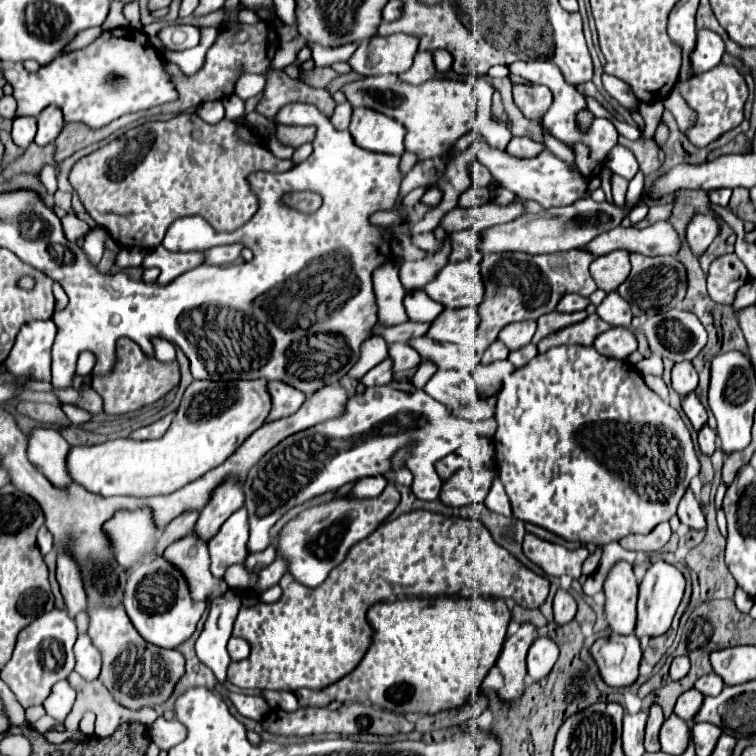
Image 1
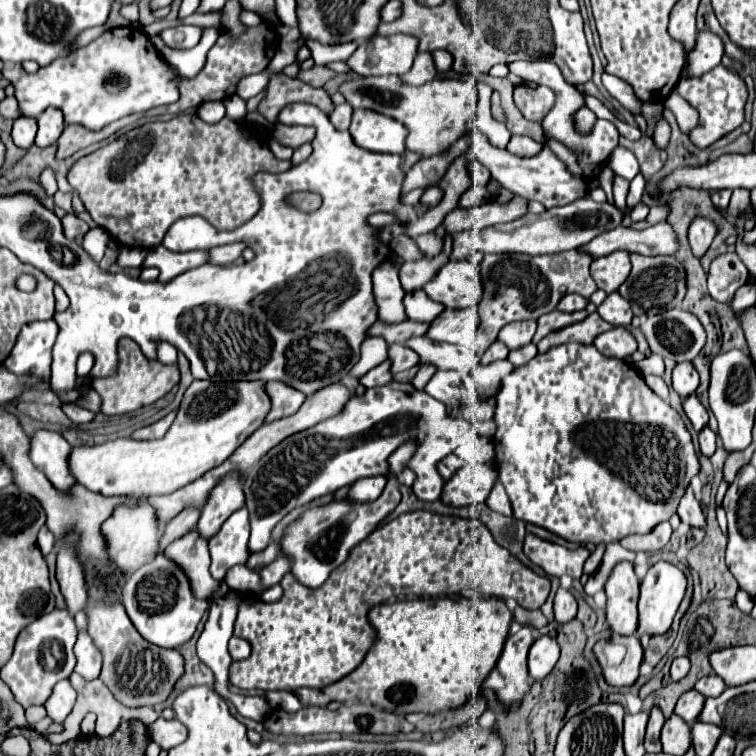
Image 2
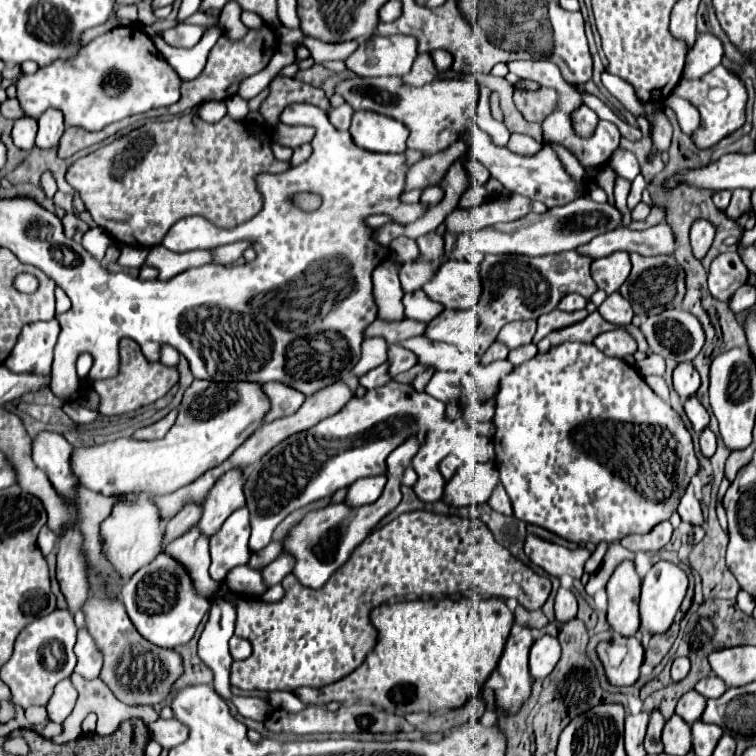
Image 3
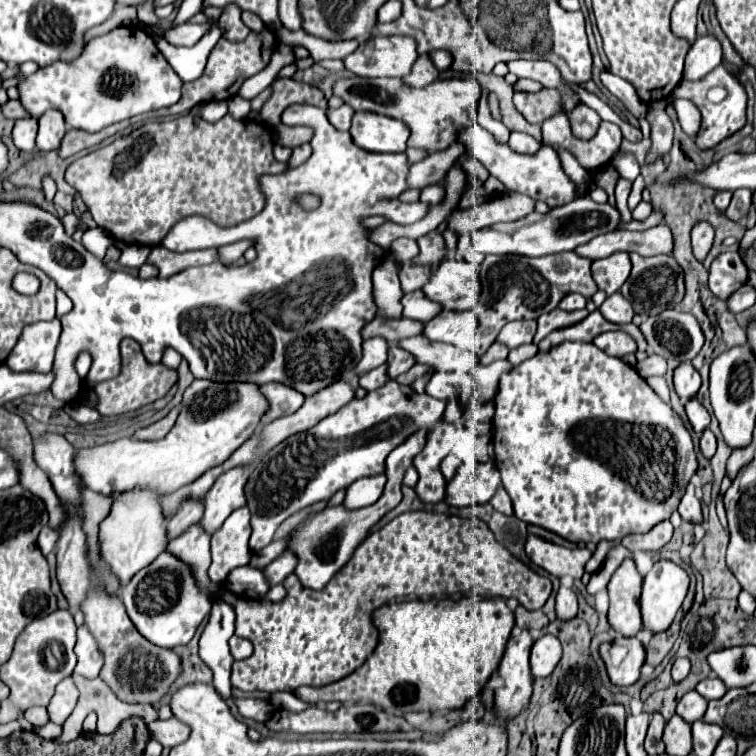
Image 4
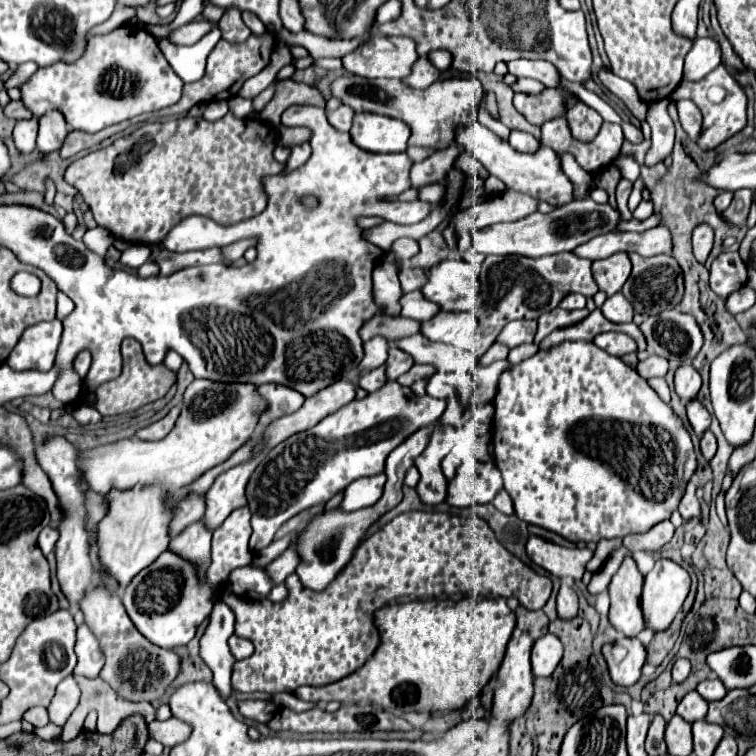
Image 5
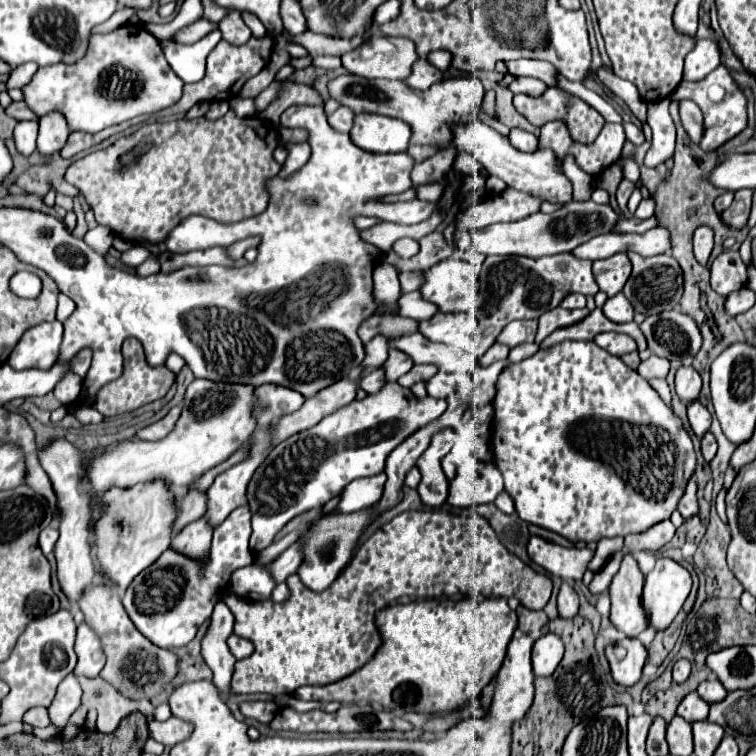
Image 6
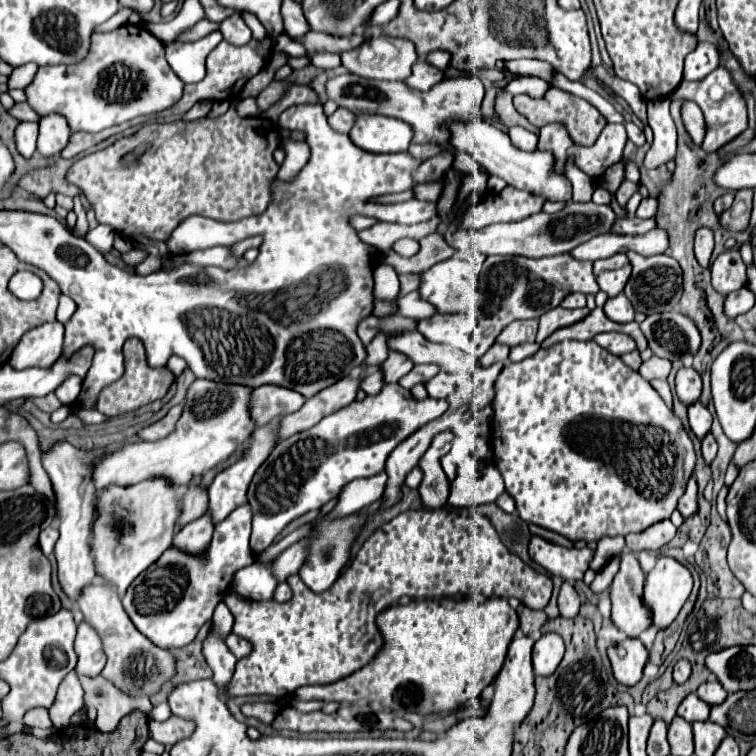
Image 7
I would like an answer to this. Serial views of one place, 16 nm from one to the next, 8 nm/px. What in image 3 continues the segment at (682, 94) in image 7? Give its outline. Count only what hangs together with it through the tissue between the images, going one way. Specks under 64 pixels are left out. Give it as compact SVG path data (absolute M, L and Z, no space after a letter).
M722 64L716 66L712 72L702 76L700 80L681 79L674 93L686 100L690 100L700 110L700 128L694 134L694 142L698 148L712 148L722 138L732 134L734 130L742 128L746 122L746 88L736 74L726 70Z

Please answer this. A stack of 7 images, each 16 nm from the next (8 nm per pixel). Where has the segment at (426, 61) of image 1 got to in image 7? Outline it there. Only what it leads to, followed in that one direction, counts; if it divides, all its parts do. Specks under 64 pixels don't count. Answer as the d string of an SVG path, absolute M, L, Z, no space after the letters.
M418 60L412 68L412 74L406 78L406 84L416 88L416 90L430 90L434 84L438 84L440 80L444 80L444 72L430 66L426 60Z

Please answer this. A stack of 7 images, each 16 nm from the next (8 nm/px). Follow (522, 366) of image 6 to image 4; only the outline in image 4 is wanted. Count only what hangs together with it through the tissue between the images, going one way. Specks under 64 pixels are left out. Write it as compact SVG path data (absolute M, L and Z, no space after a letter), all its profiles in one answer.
M562 342L560 346L554 346L548 352L538 352L530 360L524 360L522 364L514 366L510 372L506 372L500 378L494 406L496 406L494 438L492 438L494 454L496 454L494 462L502 474L504 490L512 498L514 514L520 520L524 520L528 524L542 526L550 532L556 532L558 536L562 536L570 542L598 544L600 540L616 540L616 538L624 538L628 534L648 532L658 522L668 520L670 514L678 508L678 502L684 496L686 484L698 468L692 438L690 438L688 430L684 428L680 416L670 408L670 404L662 402L660 396L648 386L648 382L634 368L628 368L628 364L624 364L620 358L608 356L604 350L600 350L592 342Z

